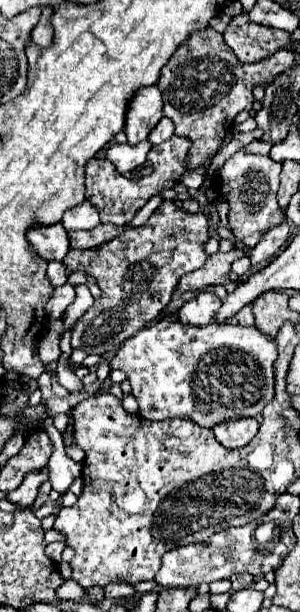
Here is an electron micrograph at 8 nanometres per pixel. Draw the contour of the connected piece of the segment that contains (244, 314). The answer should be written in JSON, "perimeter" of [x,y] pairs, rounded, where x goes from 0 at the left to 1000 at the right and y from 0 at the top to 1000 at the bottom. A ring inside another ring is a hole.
{"perimeter":[[[837,497],[810,500],[810,503],[803,503],[803,507],[797,507],[783,516],[770,516],[757,526],[763,526],[763,529],[797,529],[797,533],[837,533],[837,529],[850,529]]]}

